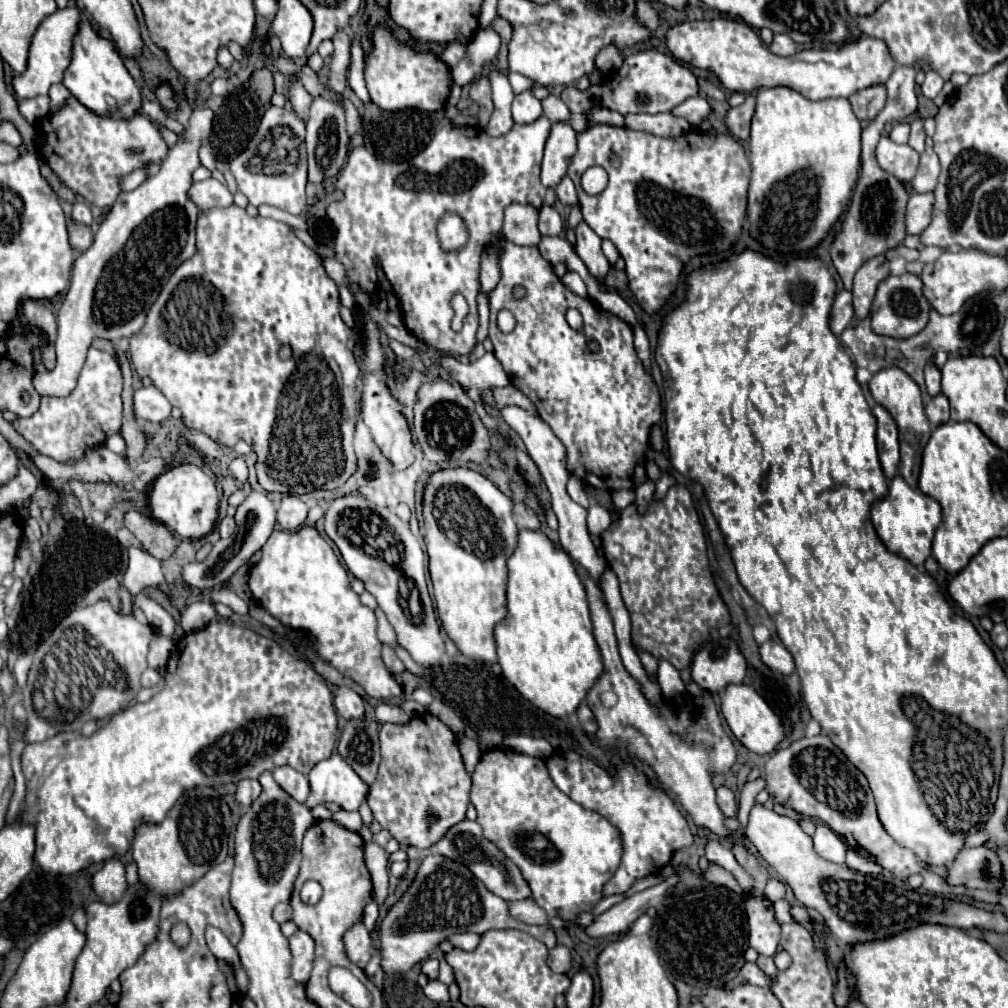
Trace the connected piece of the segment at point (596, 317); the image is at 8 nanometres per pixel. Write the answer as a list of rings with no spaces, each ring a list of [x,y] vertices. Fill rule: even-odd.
[[[505,242],[499,254],[499,268],[503,272],[501,282],[489,296],[489,338],[495,346],[497,360],[503,364],[513,386],[517,386],[537,406],[539,418],[545,420],[555,436],[565,444],[567,466],[575,476],[579,476],[585,484],[603,490],[635,490],[647,478],[643,454],[649,448],[651,426],[661,420],[661,396],[651,374],[643,370],[643,364],[635,354],[631,326],[613,314],[599,310],[591,300],[579,298],[569,292],[563,282],[553,274],[551,264],[539,254],[539,248],[523,248]],[[517,284],[527,288],[527,296],[523,300],[513,298],[513,286]],[[503,308],[511,310],[517,318],[517,326],[511,334],[503,334],[497,328],[497,312]],[[569,308],[577,308],[581,312],[583,332],[575,332],[567,324],[565,312]],[[589,338],[601,344],[601,356],[593,358],[585,352]]]

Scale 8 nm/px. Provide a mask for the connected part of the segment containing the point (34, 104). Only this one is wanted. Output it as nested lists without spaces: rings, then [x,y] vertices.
[[[35,96],[29,100],[19,100],[19,112],[25,116],[29,124],[37,124],[41,118],[49,114],[49,98],[47,96]]]

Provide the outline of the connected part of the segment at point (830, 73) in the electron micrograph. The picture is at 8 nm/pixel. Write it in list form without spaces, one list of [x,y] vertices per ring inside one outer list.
[[[717,18],[717,20],[695,20],[695,22],[681,22],[671,26],[665,32],[665,44],[675,60],[683,64],[691,64],[699,70],[711,70],[715,78],[731,92],[753,92],[759,88],[773,88],[773,86],[787,86],[797,90],[809,100],[825,100],[825,98],[849,98],[853,92],[861,88],[869,88],[873,84],[885,84],[895,68],[895,60],[889,54],[889,48],[883,40],[871,38],[861,34],[855,40],[841,44],[835,50],[801,50],[789,58],[781,58],[773,54],[759,38],[759,34],[747,26],[745,22]]]

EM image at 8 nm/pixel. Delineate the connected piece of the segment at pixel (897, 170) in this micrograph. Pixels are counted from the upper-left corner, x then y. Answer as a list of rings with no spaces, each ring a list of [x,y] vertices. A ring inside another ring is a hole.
[[[883,134],[877,144],[877,162],[885,172],[907,184],[915,176],[919,154],[911,146],[895,144],[887,134]]]

